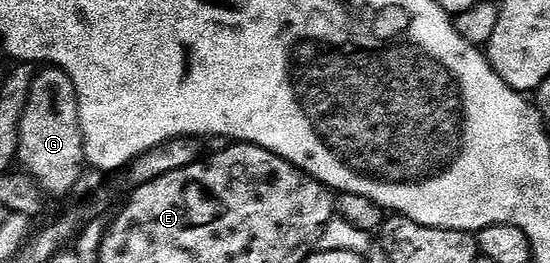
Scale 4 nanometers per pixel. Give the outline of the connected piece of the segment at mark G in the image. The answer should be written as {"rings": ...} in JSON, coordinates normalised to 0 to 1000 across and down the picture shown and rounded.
{"rings":[[[95,247],[69,266],[60,293],[60,319],[49,369],[49,407],[42,414],[42,460],[35,475],[35,567],[31,601],[44,662],[62,684],[84,745],[118,741],[147,681],[147,646],[156,646],[155,555],[147,517],[147,464],[144,460],[144,399],[136,323],[118,270]]]}

